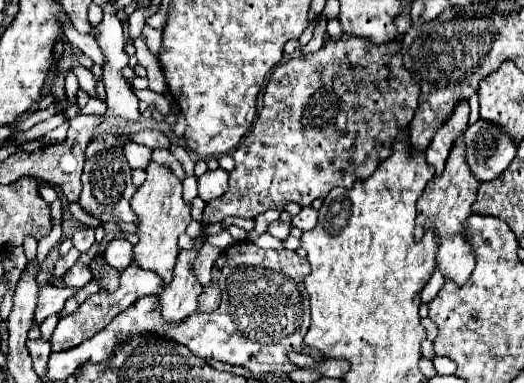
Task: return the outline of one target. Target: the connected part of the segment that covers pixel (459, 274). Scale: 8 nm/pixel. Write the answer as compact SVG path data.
M463 134L453 142L449 152L449 160L445 164L445 172L429 180L423 196L417 200L417 228L433 228L441 236L441 246L437 252L437 268L445 278L451 278L457 286L465 284L475 266L473 248L465 236L465 220L471 216L471 204L475 202L479 188L479 180L469 172L469 164L465 162L465 142Z

